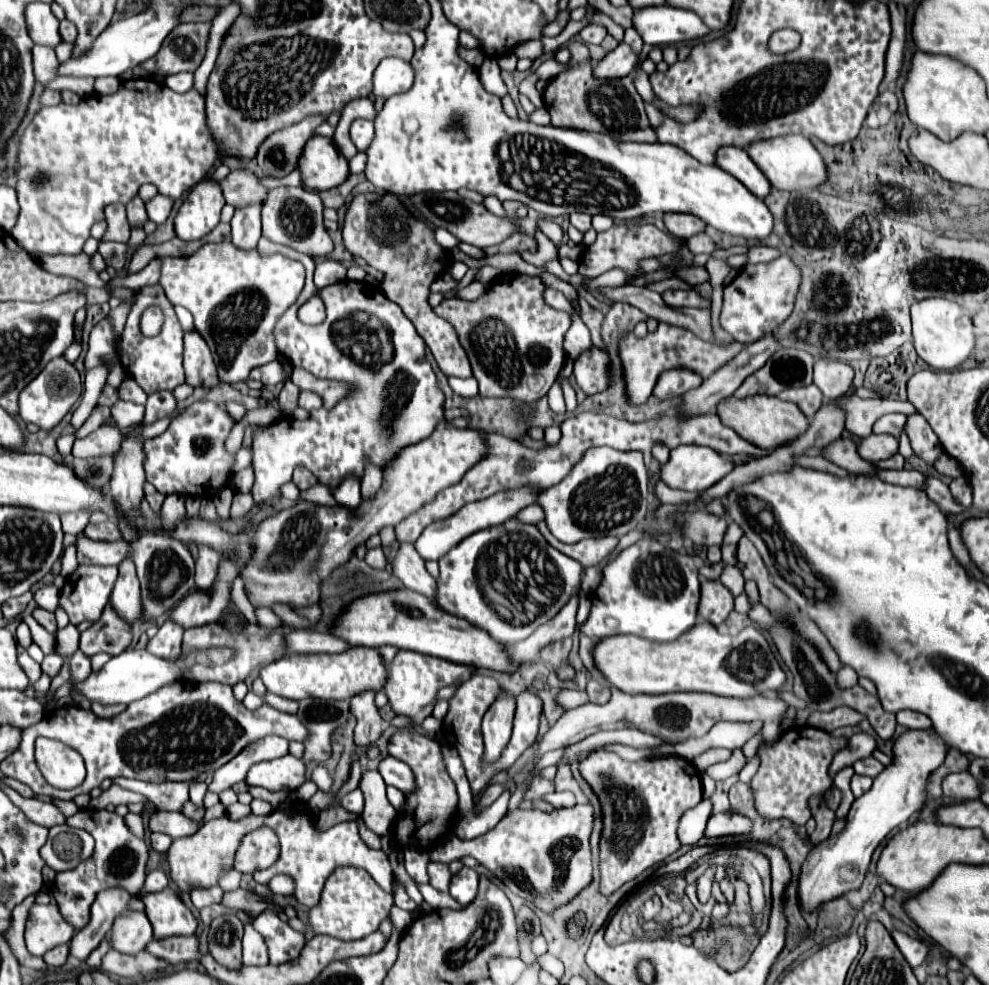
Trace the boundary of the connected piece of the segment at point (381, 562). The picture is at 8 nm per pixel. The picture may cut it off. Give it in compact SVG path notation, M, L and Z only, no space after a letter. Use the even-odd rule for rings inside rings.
M381 547L367 550L365 561L374 569L385 569L386 566L386 558Z

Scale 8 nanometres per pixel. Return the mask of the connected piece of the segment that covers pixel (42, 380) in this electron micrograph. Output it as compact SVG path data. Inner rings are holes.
M63 355L55 357L47 363L47 367L33 379L19 395L19 417L25 423L35 423L41 429L53 429L75 405L75 401L81 397L83 385L81 385L81 375L75 369L73 363L69 363ZM57 369L59 369L59 385L57 385Z

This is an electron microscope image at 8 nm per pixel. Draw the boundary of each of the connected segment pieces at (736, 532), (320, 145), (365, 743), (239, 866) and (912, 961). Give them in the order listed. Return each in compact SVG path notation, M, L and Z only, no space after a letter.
M729 523L729 529L727 529L725 539L723 539L723 545L737 545L741 537L743 537L741 527L737 523Z
M313 135L305 143L297 169L301 171L303 185L317 191L337 187L349 175L349 163L339 155L335 143L321 135Z
M365 691L363 695L355 695L351 699L351 713L357 717L357 727L355 727L355 745L357 749L365 749L373 745L381 733L387 729L385 721L381 719L375 703L373 703L375 693Z
M259 827L241 839L235 855L235 869L241 873L255 873L271 867L279 857L279 839L269 827Z
M895 931L893 933L893 939L895 939L897 947L901 949L903 957L907 959L907 963L911 967L917 967L917 965L921 965L927 959L927 947L917 937L909 937L907 933Z

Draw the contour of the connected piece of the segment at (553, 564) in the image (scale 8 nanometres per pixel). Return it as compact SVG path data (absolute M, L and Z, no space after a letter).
M517 517L507 519L499 527L489 527L469 535L447 553L445 559L439 559L441 575L437 579L437 601L443 609L451 615L459 615L467 619L471 625L489 633L497 643L511 645L521 639L527 639L539 625L553 619L565 603L571 599L575 589L581 581L581 563L571 561L567 555L553 549L543 535L539 533L537 525L521 523Z

